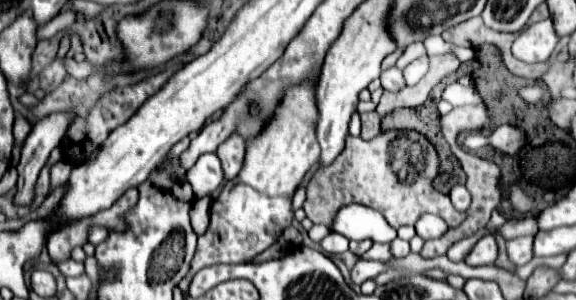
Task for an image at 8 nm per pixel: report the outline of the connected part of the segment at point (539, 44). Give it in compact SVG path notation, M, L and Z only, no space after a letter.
M543 20L519 32L513 42L513 56L523 62L545 62L551 58L557 42L559 36L555 34L553 22Z

